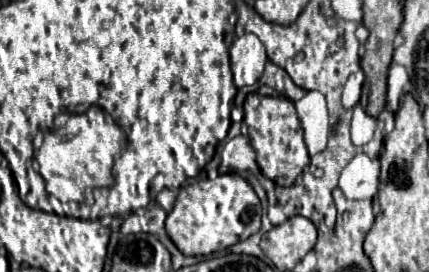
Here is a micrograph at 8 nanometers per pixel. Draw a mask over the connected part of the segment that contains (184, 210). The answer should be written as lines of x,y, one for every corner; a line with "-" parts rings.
220,174
216,180
196,180
180,188
174,210
166,218
166,232
186,256
206,256
224,250
260,230
262,206
252,186
238,174

